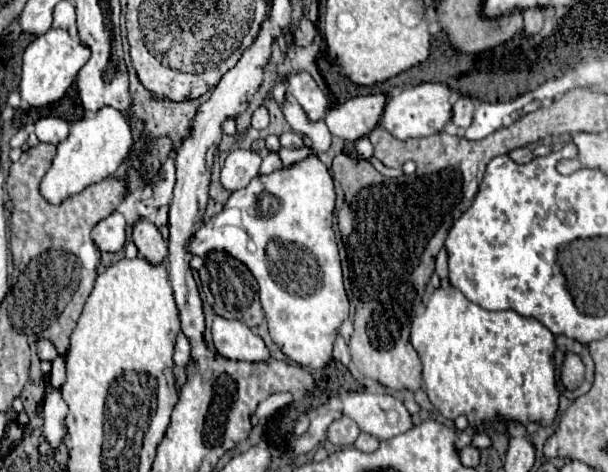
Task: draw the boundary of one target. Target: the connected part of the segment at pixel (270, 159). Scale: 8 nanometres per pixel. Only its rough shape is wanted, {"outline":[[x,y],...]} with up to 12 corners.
{"outline":[[276,153],[262,159],[260,173],[282,169],[282,161]]}

